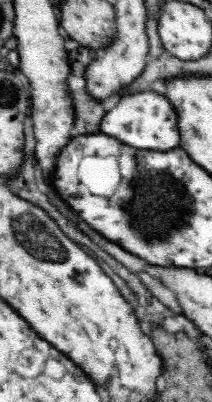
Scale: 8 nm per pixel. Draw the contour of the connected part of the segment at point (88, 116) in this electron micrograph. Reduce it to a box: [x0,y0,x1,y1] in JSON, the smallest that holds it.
[70,78,106,134]

